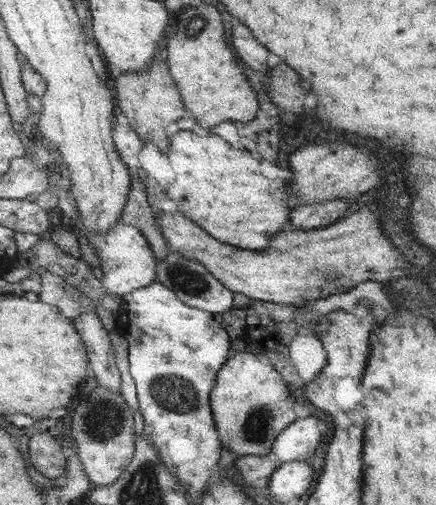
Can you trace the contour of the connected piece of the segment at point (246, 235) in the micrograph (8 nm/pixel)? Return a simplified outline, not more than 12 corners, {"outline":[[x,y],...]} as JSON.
{"outline":[[171,136],[167,196],[226,244],[266,248],[284,180],[223,136]]}

